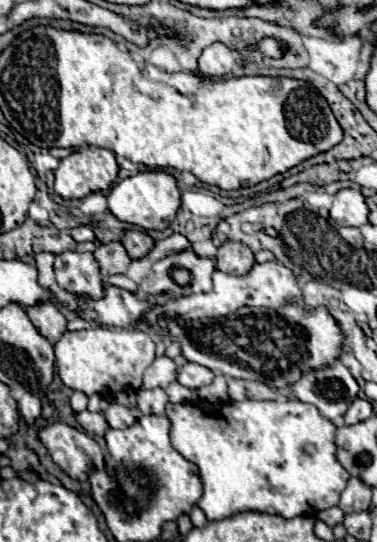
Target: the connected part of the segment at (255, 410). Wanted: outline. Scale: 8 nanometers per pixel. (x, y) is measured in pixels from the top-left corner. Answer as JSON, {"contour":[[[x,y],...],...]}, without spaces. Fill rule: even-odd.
{"contour":[[[245,399],[207,407],[199,407],[193,403],[167,403],[165,417],[171,425],[171,445],[199,469],[203,495],[197,505],[207,515],[207,521],[221,521],[243,511],[275,513],[287,519],[297,515],[315,517],[319,511],[339,503],[339,495],[349,481],[347,471],[339,465],[339,461],[335,461],[335,425],[321,417],[313,405],[301,403],[299,399]]]}

